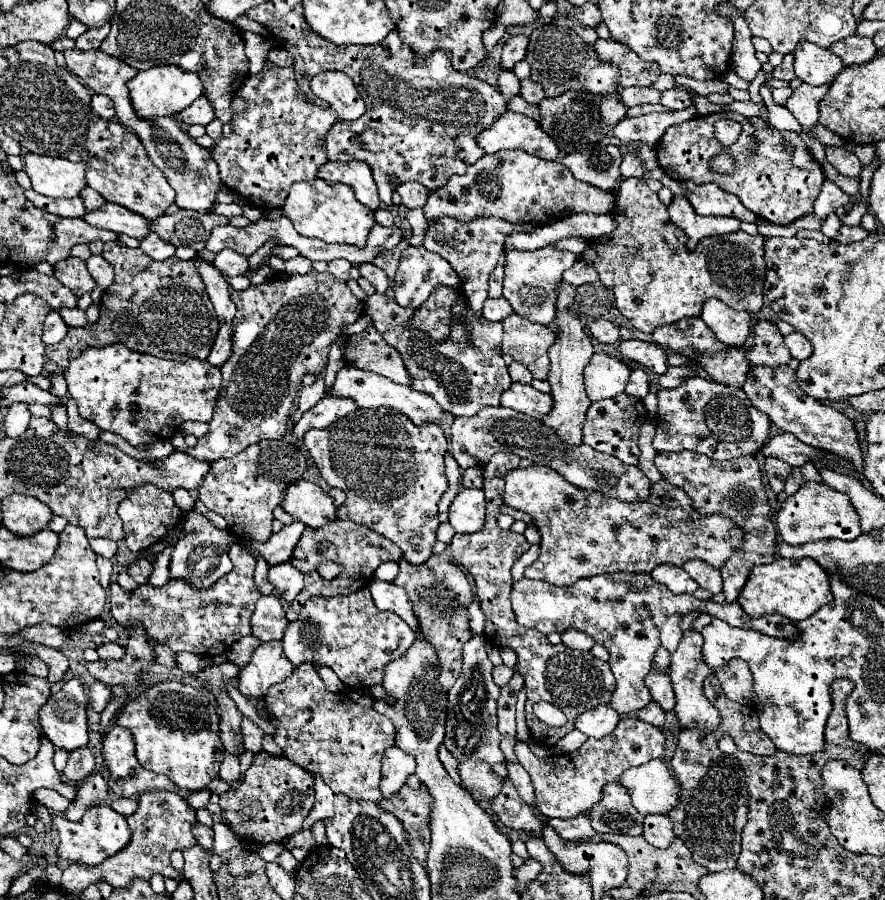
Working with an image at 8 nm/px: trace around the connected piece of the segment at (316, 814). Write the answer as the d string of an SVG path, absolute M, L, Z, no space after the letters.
M313 776L313 778L315 778L315 806L311 808L303 828L309 828L317 820L327 820L335 814L335 810L333 810L333 796L335 794L331 792L331 788L327 784L323 784L321 778L317 778L317 776Z

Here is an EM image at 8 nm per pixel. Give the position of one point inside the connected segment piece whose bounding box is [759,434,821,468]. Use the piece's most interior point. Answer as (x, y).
(785, 447)

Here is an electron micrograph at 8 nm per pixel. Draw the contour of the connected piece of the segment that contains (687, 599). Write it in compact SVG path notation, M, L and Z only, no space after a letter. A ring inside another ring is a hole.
M615 572L615 574L599 574L593 578L581 578L571 586L559 588L547 582L521 578L513 584L511 604L517 616L517 622L525 628L535 628L543 634L559 632L563 634L567 628L575 626L577 630L587 632L595 642L603 644L611 654L611 670L617 680L617 688L611 698L611 708L621 716L631 716L645 708L651 702L649 690L643 684L643 678L651 670L651 660L655 650L659 648L659 632L663 622L673 614L709 614L719 618L735 628L757 630L775 638L797 638L797 628L785 616L769 614L751 618L739 604L717 604L713 600L697 600L693 594L675 596L663 584L651 580L649 574L631 574L631 572Z

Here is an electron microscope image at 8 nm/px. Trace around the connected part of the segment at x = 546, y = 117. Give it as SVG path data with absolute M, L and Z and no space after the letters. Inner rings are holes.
M567 90L557 98L545 98L541 104L541 128L555 140L561 154L569 152L591 152L607 144L619 144L613 136L615 124L625 118L627 106L621 102L621 94L613 96L591 96L591 92Z

